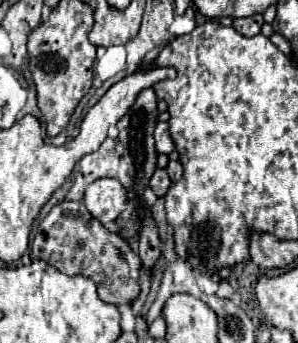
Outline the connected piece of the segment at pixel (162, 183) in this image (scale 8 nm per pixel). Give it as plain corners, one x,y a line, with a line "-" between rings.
155,170
155,174
151,176
151,182
149,182
149,184
151,184
155,196
161,198
161,196
167,194
167,190
169,190
169,186
171,186
171,180
169,180
169,176
167,176
165,170

